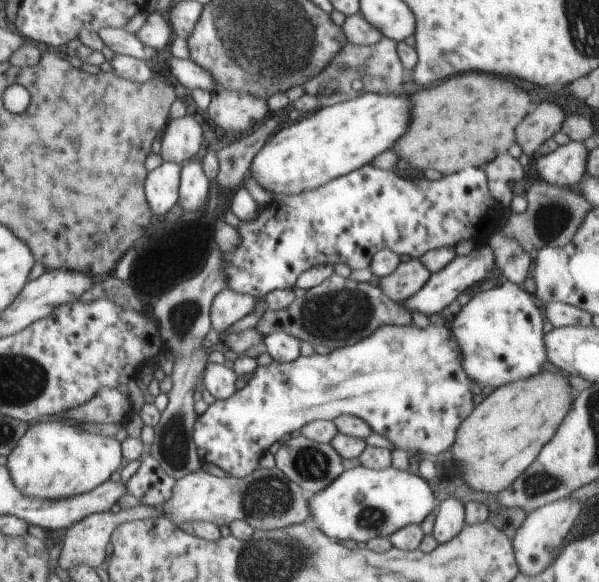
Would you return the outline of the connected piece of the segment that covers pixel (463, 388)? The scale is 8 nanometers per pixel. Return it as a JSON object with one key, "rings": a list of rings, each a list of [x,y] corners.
{"rings":[[[409,322],[407,325],[385,324],[378,327],[371,335],[365,337],[365,339],[357,340],[354,344],[350,343],[348,346],[332,347],[329,354],[321,355],[316,353],[309,356],[301,355],[291,363],[273,360],[268,366],[257,366],[254,369],[253,376],[246,380],[242,389],[237,390],[227,399],[215,400],[202,415],[197,416],[192,433],[196,450],[203,463],[213,463],[213,465],[221,467],[229,476],[242,478],[259,468],[260,466],[258,463],[261,457],[275,441],[280,441],[285,435],[289,435],[289,433],[293,433],[293,431],[299,431],[304,425],[315,420],[333,421],[340,415],[349,414],[350,416],[361,418],[372,429],[373,433],[375,432],[377,435],[387,437],[387,439],[391,441],[393,449],[403,449],[418,455],[421,455],[421,453],[437,455],[437,453],[449,450],[452,447],[459,426],[476,408],[471,389],[473,389],[473,385],[477,383],[467,375],[462,363],[462,351],[449,326],[447,324],[436,325],[432,322],[425,328],[418,327],[412,322]]]}

